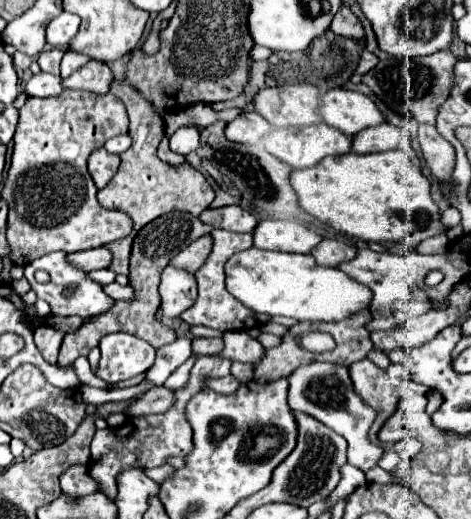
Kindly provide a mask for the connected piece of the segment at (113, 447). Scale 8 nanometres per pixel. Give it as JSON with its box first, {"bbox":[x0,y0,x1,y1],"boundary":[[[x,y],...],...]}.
{"bbox":[90,356,232,500],"boundary":[[[200,356],[190,371],[190,379],[186,387],[174,392],[175,402],[170,410],[164,414],[150,414],[140,418],[126,420],[120,428],[106,428],[96,430],[96,436],[92,440],[92,458],[90,458],[90,476],[98,482],[98,488],[102,494],[114,500],[116,496],[116,476],[126,468],[152,468],[166,464],[168,456],[186,456],[192,450],[192,428],[184,418],[184,406],[198,390],[204,388],[204,378],[220,378],[230,374],[232,360],[226,360],[222,356]]]}

